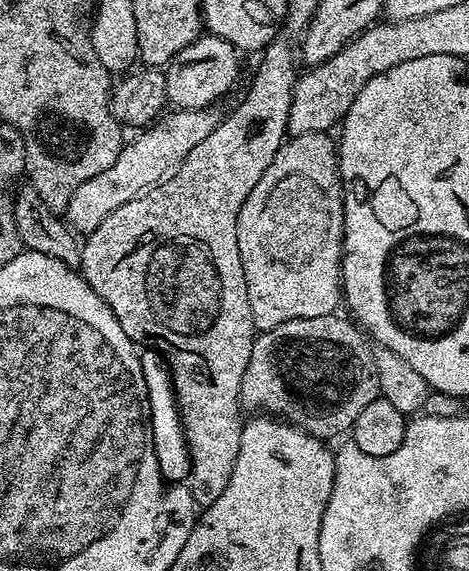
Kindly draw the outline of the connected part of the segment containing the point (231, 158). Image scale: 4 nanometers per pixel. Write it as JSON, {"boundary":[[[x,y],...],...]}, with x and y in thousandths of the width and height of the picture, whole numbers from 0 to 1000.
{"boundary":[[[593,58],[591,65],[565,82],[557,110],[548,116],[548,124],[539,130],[539,145],[531,151],[531,159],[522,165],[522,173],[497,193],[497,201],[473,205],[469,217],[433,245],[433,252],[416,252],[407,266],[390,280],[382,296],[354,312],[348,319],[337,319],[330,326],[320,326],[309,338],[299,340],[288,350],[262,357],[262,364],[245,364],[211,399],[203,399],[179,419],[173,431],[171,478],[181,494],[213,518],[237,539],[245,560],[254,560],[254,574],[271,581],[271,588],[286,602],[301,609],[335,613],[352,627],[356,641],[367,653],[371,694],[377,704],[377,720],[386,730],[386,746],[394,757],[399,785],[405,792],[405,827],[399,849],[412,877],[422,888],[435,890],[458,883],[467,869],[475,869],[475,855],[484,855],[484,841],[493,841],[493,827],[501,820],[501,806],[510,806],[510,771],[514,769],[514,748],[518,744],[518,720],[514,715],[514,674],[518,673],[518,651],[527,651],[527,630],[535,630],[535,609],[544,590],[544,573],[535,553],[535,532],[527,525],[527,490],[518,483],[518,462],[510,448],[510,413],[505,412],[505,387],[510,371],[518,364],[518,350],[535,343],[535,329],[552,322],[561,310],[561,301],[569,301],[569,287],[586,280],[586,266],[612,245],[616,226],[616,198],[620,196],[620,168],[638,135],[638,74],[629,65]]]}

